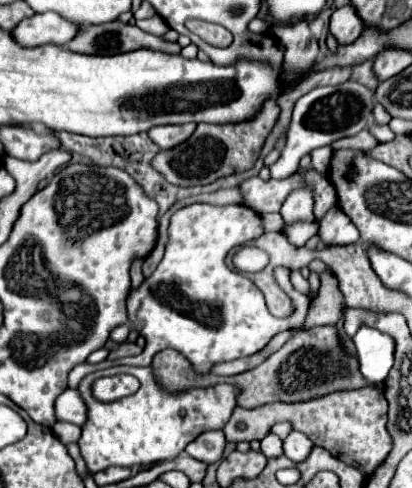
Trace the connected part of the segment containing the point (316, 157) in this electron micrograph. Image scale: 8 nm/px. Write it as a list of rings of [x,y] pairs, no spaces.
[[[319,147],[319,149],[311,151],[313,169],[327,177],[327,173],[329,173],[329,161],[331,161],[331,155],[333,155],[333,149],[331,149],[331,147]]]

